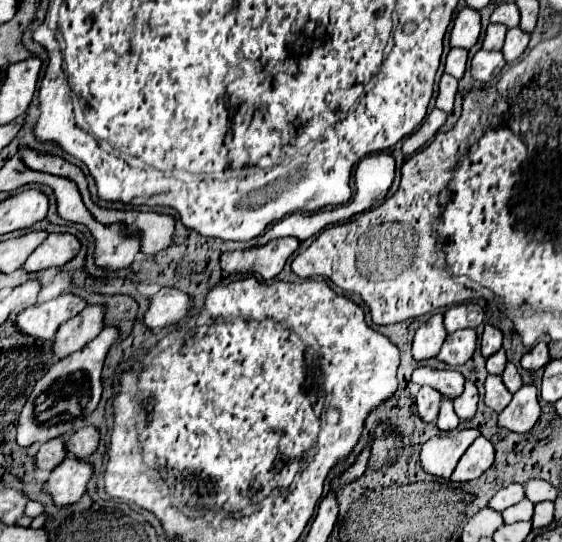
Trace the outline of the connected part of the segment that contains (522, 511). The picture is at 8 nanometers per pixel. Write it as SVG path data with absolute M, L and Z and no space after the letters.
M524 498L524 500L520 500L520 504L506 508L502 512L502 520L504 520L504 524L512 524L512 522L518 522L518 520L530 520L532 512L534 512L534 504Z

